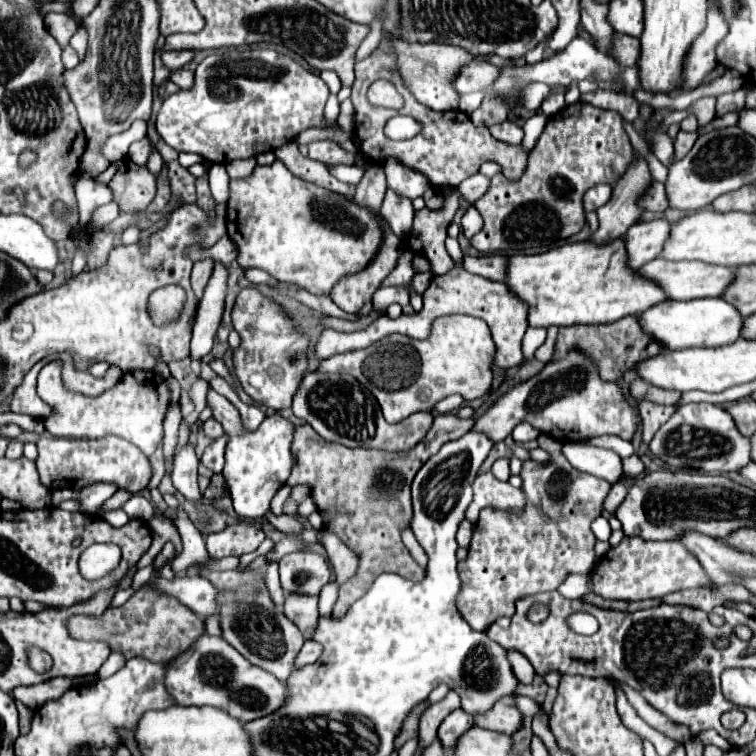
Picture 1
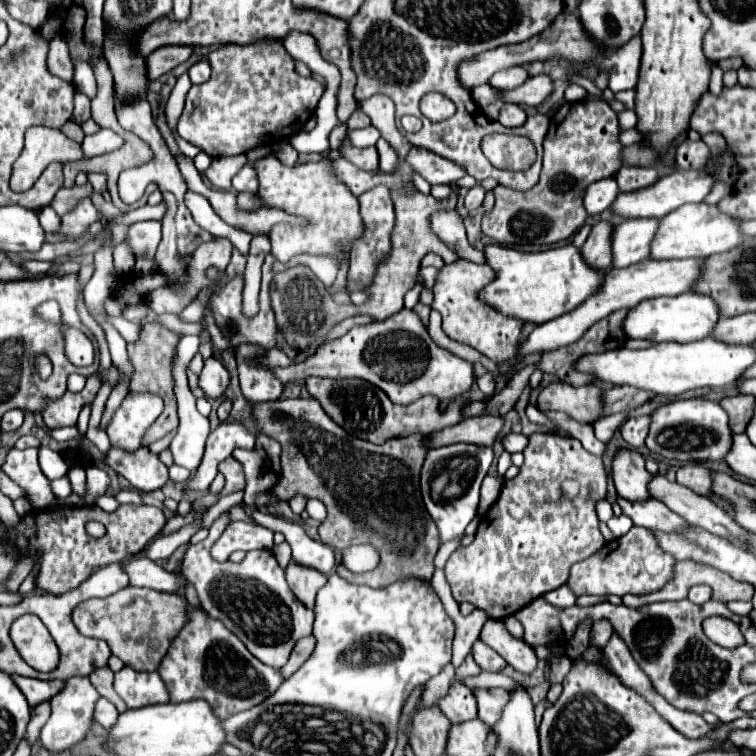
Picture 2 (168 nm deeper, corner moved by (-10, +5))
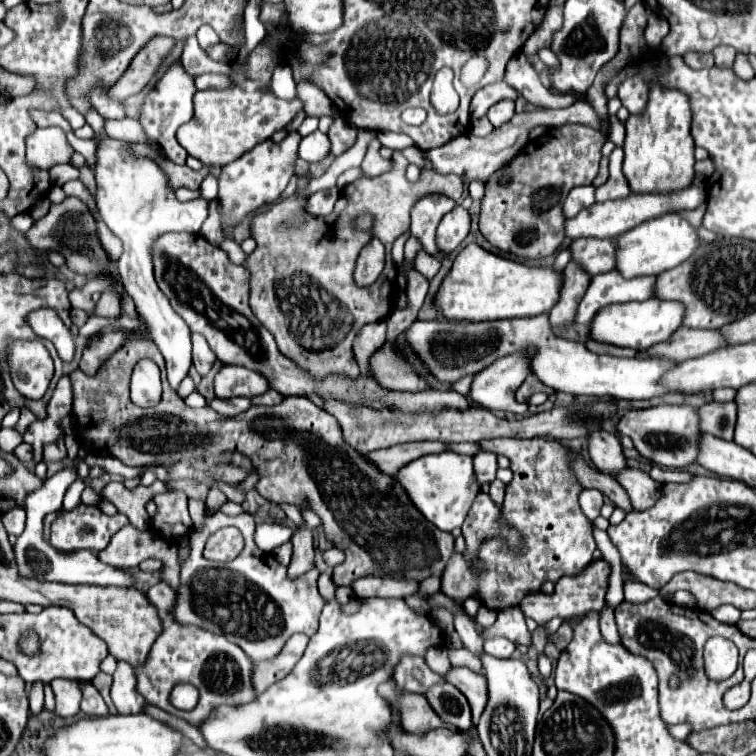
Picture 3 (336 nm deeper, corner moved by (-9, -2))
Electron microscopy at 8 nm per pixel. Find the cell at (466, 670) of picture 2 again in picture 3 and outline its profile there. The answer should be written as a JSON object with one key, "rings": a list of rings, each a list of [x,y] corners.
{"rings":[[[467,612],[465,614],[453,614],[453,616],[455,616],[455,630],[461,636],[465,648],[479,656],[483,652],[483,640],[479,638],[479,634],[475,630],[473,618]]]}

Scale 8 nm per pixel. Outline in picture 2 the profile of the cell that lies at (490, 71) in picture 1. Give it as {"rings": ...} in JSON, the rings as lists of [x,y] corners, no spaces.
{"rings":[[[508,67],[504,71],[496,71],[488,83],[492,87],[496,87],[496,89],[512,89],[512,87],[518,87],[520,83],[524,83],[526,77],[528,77],[526,69],[522,69],[522,67]]]}

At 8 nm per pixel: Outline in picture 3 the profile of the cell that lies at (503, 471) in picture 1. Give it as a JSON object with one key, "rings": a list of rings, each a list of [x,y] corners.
{"rings":[[[479,452],[473,456],[473,470],[477,476],[479,486],[493,482],[495,480],[495,472],[497,472],[497,460],[495,454],[491,452]]]}

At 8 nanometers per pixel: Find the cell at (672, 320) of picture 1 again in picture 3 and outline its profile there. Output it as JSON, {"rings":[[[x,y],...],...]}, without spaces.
{"rings":[[[649,298],[647,302],[627,302],[623,306],[605,306],[595,320],[591,320],[591,338],[603,344],[613,344],[621,348],[635,348],[637,352],[647,350],[659,342],[665,342],[683,322],[683,304],[665,302],[659,298]]]}

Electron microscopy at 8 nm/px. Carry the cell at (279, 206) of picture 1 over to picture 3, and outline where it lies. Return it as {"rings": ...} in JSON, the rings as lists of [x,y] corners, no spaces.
{"rings":[[[373,138],[371,144],[367,146],[367,154],[365,154],[365,160],[361,166],[363,166],[365,176],[377,176],[377,174],[391,170],[391,160],[381,158],[381,154],[379,154],[379,140],[377,138]]]}

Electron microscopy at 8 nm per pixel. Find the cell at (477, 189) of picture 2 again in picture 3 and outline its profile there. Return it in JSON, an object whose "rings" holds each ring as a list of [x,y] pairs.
{"rings":[[[455,206],[455,210],[443,216],[443,220],[437,226],[437,236],[435,236],[441,256],[451,254],[465,240],[465,236],[469,234],[469,222],[471,222],[471,216],[461,206]]]}

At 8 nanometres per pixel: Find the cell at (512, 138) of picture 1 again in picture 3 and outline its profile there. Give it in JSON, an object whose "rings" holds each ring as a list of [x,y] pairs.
{"rings":[[[503,100],[497,106],[491,106],[491,110],[487,112],[487,120],[497,128],[497,126],[509,122],[513,118],[513,114],[515,114],[515,102]]]}

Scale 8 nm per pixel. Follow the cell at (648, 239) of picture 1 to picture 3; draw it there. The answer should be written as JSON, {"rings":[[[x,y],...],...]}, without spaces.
{"rings":[[[579,238],[569,244],[571,250],[571,260],[587,270],[587,274],[603,274],[615,268],[615,240],[605,238]]]}

